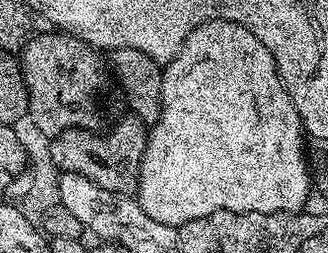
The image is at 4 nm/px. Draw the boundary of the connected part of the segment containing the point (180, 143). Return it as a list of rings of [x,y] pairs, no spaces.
[[[203,21],[197,29],[190,31],[182,51],[178,51],[175,59],[163,66],[163,71],[162,115],[148,130],[148,143],[140,168],[140,182],[134,194],[135,200],[140,202],[142,211],[146,211],[150,219],[178,227],[190,219],[211,217],[223,209],[235,213],[299,213],[307,206],[304,204],[312,193],[312,177],[308,174],[308,157],[304,154],[304,137],[306,138],[304,122],[301,121],[300,113],[290,99],[280,73],[276,70],[274,55],[268,49],[268,45],[262,43],[262,39],[258,39],[258,35],[233,21]]]

